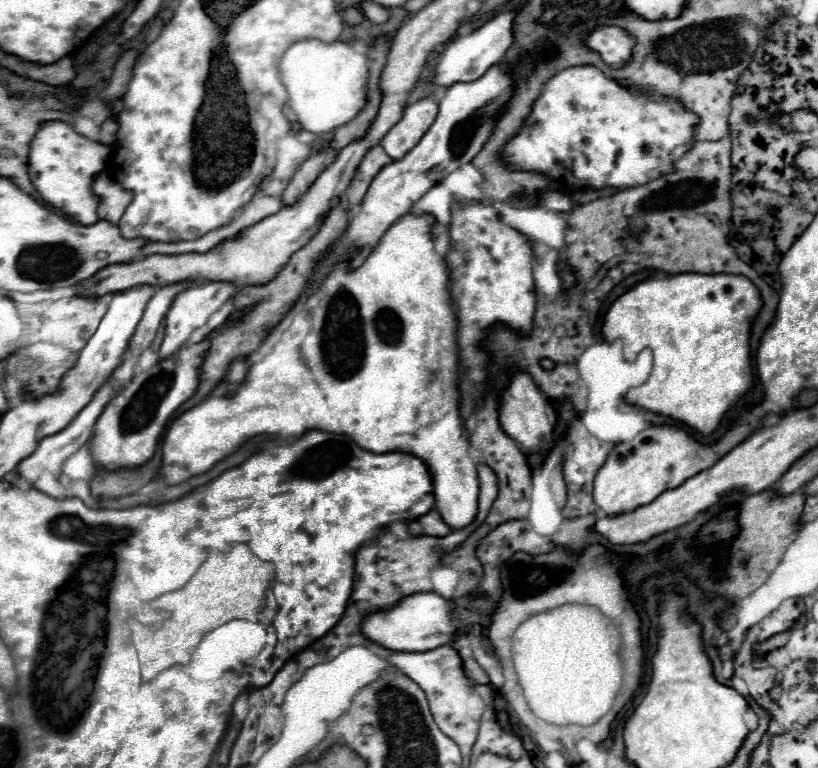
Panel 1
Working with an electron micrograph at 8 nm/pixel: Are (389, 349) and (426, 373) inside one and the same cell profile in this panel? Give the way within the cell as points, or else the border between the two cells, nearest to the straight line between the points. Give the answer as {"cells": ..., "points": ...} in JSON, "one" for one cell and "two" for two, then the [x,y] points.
{"cells":"one","points":[[422,373]]}

